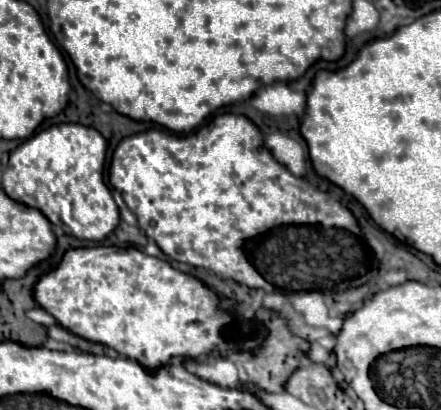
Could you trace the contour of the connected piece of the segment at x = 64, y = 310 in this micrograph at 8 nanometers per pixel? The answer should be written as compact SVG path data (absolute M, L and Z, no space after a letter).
M94 246L68 250L62 262L38 280L34 296L36 302L60 322L60 326L84 340L114 348L118 354L140 362L148 372L156 372L156 368L166 366L174 356L192 358L208 356L208 352L228 356L232 352L230 346L224 346L220 336L220 328L224 328L224 324L232 318L230 312L222 310L222 298L198 278L172 268L168 260L144 254L136 246Z

